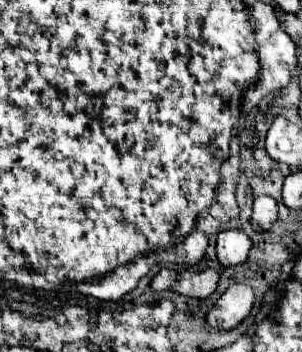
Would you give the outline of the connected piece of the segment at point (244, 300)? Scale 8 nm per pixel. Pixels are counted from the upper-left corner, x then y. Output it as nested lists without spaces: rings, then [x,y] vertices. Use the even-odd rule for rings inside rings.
[[[233,284],[207,312],[207,322],[219,330],[231,330],[249,316],[253,302],[255,302],[255,292],[251,286]]]

